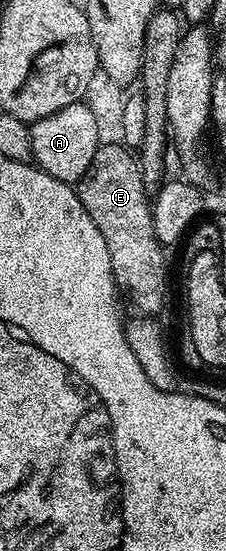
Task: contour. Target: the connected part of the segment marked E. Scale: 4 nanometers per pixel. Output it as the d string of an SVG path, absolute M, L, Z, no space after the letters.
M100 144L97 147L91 168L76 183L75 189L83 208L95 220L95 228L99 228L99 236L103 236L103 244L107 244L107 256L111 256L111 272L113 283L118 291L127 293L133 297L133 306L142 310L142 315L157 316L161 305L165 302L165 254L166 247L155 236L153 227L153 208L151 194L147 189L147 183L141 173L141 167L134 151L124 144Z

